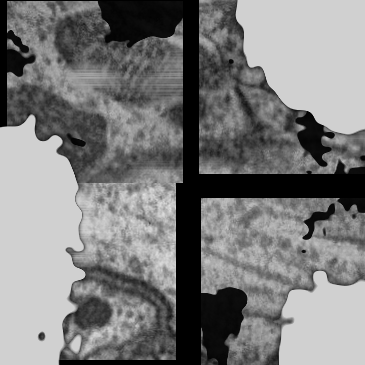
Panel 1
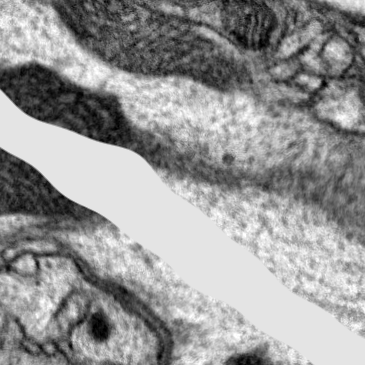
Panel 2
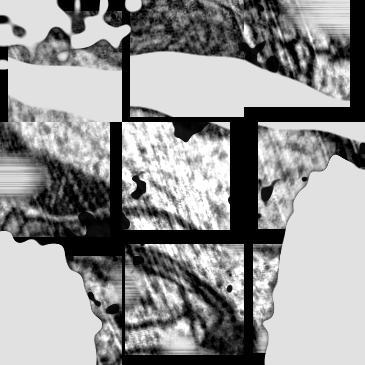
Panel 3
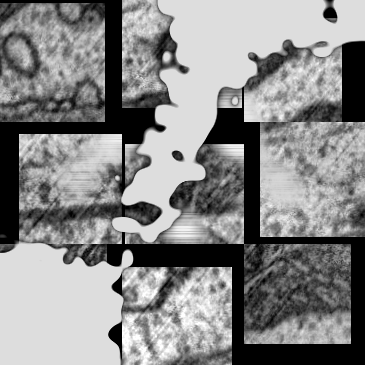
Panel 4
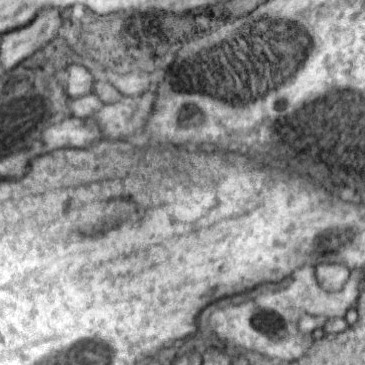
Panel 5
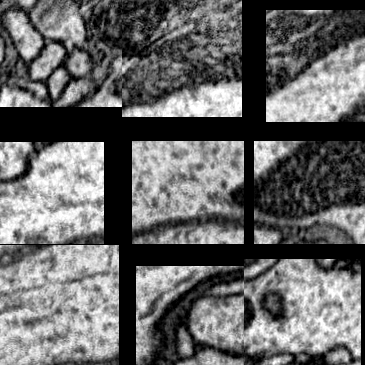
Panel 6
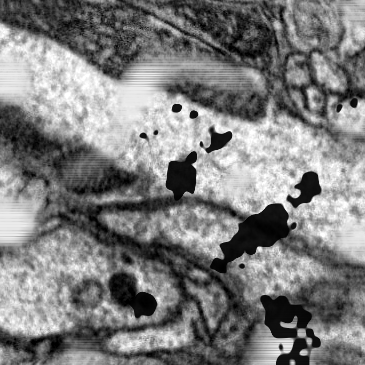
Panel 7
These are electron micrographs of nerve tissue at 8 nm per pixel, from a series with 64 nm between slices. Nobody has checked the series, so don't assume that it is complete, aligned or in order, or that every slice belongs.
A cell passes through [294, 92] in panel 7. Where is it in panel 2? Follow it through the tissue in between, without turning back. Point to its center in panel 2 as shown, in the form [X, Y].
[287, 93]

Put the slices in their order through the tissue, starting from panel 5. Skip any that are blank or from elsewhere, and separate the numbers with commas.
5, 1, 2, 4, 6, 3, 7

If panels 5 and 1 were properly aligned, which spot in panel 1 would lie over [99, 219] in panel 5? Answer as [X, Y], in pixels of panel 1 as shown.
[283, 234]

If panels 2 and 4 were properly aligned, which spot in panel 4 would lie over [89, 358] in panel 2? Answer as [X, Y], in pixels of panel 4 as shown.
[6, 104]

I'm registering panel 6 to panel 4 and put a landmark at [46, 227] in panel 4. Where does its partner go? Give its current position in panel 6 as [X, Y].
[158, 233]

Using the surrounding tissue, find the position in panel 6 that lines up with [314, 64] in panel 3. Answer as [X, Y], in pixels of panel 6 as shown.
[40, 90]

